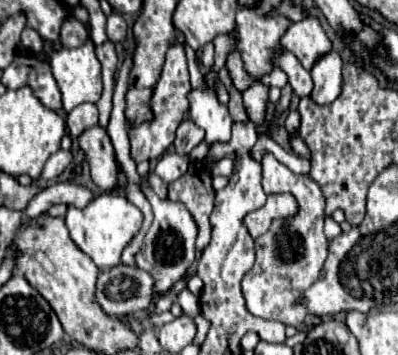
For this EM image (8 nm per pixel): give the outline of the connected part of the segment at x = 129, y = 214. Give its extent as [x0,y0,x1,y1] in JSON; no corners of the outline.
[64,193,142,271]

